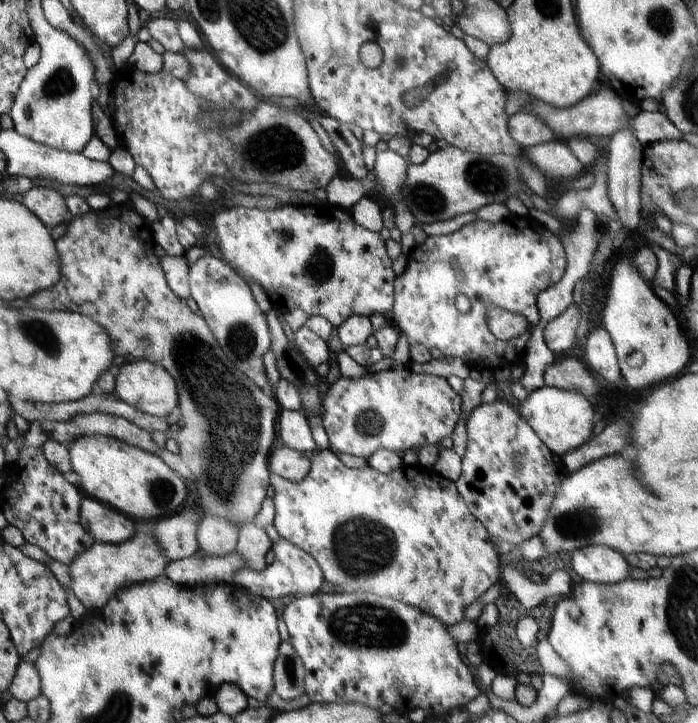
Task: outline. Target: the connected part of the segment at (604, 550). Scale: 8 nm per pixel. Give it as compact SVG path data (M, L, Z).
M604 545L585 546L568 557L569 569L589 583L613 585L630 577L630 564L624 555Z

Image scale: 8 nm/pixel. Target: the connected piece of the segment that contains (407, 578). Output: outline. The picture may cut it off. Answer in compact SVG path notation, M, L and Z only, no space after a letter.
M330 449L320 450L318 454L314 454L311 459L310 472L297 483L287 481L274 471L269 476L269 484L274 488L273 503L275 506L275 517L273 527L281 536L281 539L273 544L271 548L274 551L274 561L267 565L260 572L242 569L234 575L233 584L236 587L247 590L253 595L268 598L282 598L288 594L294 594L297 598L304 595L315 595L320 592L322 582L327 580L330 584L338 586L344 593L374 593L381 597L395 598L404 601L406 604L415 606L430 616L437 618L446 626L462 622L465 619L465 610L490 588L500 582L501 576L501 560L499 559L499 550L494 544L491 534L484 528L484 525L472 516L466 501L457 491L457 486L451 480L440 476L437 472L425 469L419 464L414 466L402 465L398 470L388 474L382 474L370 466L351 469L346 467L336 454Z

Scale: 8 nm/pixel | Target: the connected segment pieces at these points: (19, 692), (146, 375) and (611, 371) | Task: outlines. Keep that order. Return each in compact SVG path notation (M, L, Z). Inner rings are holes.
M21 660L6 697L28 703L41 695L41 678L35 663Z
M137 361L124 364L114 370L115 394L118 399L140 412L165 418L179 406L178 389L174 378L162 366L150 361Z
M604 327L588 332L585 356L596 376L602 376L608 382L618 382L623 377L612 339Z

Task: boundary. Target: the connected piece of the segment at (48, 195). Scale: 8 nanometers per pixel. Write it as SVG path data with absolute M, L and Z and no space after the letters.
M34 186L23 194L22 204L49 228L69 219L65 198L52 188Z

